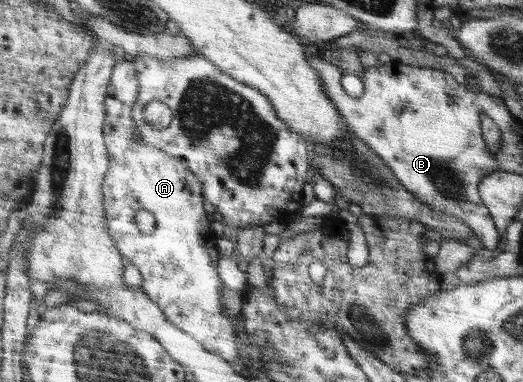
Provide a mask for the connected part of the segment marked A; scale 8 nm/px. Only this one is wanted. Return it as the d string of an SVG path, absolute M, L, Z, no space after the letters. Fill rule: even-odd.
M124 60L115 63L114 71L109 78L105 99L106 114L102 127L103 137L110 156L110 167L102 183L103 207L106 210L107 229L115 235L115 243L119 243L119 251L123 251L125 260L129 259L139 269L143 279L141 288L147 296L159 304L169 322L179 326L181 330L194 336L207 351L215 352L227 361L235 361L241 353L237 347L237 327L239 319L225 312L221 289L224 283L217 275L217 247L213 241L211 229L207 229L207 215L203 211L201 183L195 175L177 158L159 149L139 145L137 131L133 125L131 109L137 100L139 79L135 73L135 65ZM139 211L149 211L155 219L155 227L151 235L143 235L135 225L135 217Z

